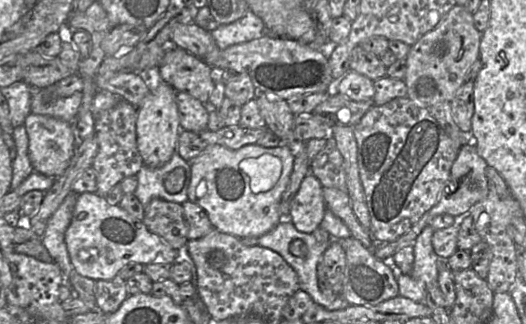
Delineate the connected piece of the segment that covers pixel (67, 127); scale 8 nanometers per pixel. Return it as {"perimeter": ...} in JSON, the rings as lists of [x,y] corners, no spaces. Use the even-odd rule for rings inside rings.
{"perimeter":[[[30,113],[23,126],[29,138],[28,155],[34,171],[47,177],[61,176],[76,149],[71,122]]]}

